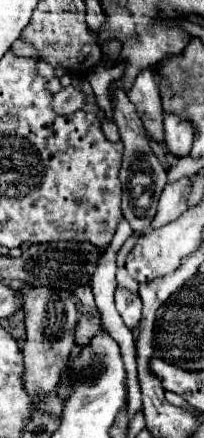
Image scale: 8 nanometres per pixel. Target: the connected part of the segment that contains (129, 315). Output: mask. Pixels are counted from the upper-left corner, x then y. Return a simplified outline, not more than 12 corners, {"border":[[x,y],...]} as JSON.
{"border":[[116,287],[116,309],[134,329],[142,317],[140,295]]}

